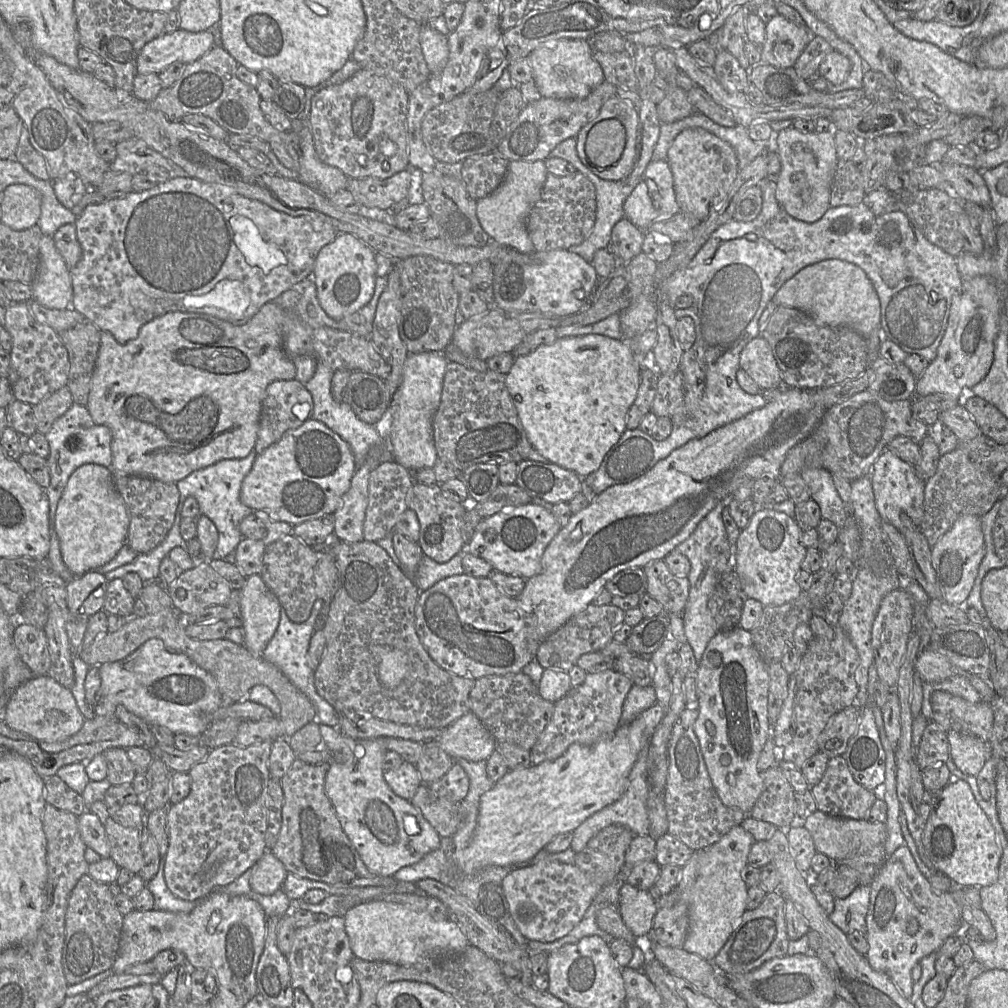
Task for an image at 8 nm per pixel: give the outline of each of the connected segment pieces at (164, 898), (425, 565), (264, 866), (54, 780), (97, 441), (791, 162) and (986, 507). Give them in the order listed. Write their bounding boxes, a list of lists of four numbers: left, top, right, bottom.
[[146,856,199,912],[411,546,466,592],[250,851,288,895],[44,774,86,816],[44,403,112,583],[774,126,838,223],[920,448,1000,547]]

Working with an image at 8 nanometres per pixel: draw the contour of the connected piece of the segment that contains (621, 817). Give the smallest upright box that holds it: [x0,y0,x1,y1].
[570,742,650,852]

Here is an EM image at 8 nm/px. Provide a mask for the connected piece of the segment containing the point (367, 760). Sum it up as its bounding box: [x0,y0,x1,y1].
[319,724,441,877]

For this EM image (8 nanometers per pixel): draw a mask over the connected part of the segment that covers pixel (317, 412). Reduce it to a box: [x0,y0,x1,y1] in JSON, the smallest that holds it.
[304,361,394,466]

